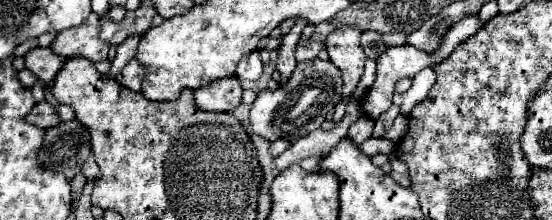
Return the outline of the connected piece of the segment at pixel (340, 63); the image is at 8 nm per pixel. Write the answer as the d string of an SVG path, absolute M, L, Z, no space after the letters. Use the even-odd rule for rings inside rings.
M346 26L342 30L332 32L326 42L328 42L328 54L330 60L336 64L336 68L342 72L344 80L344 90L342 98L350 98L352 92L356 90L362 74L364 74L364 60L366 54L360 48L360 30L354 26Z

